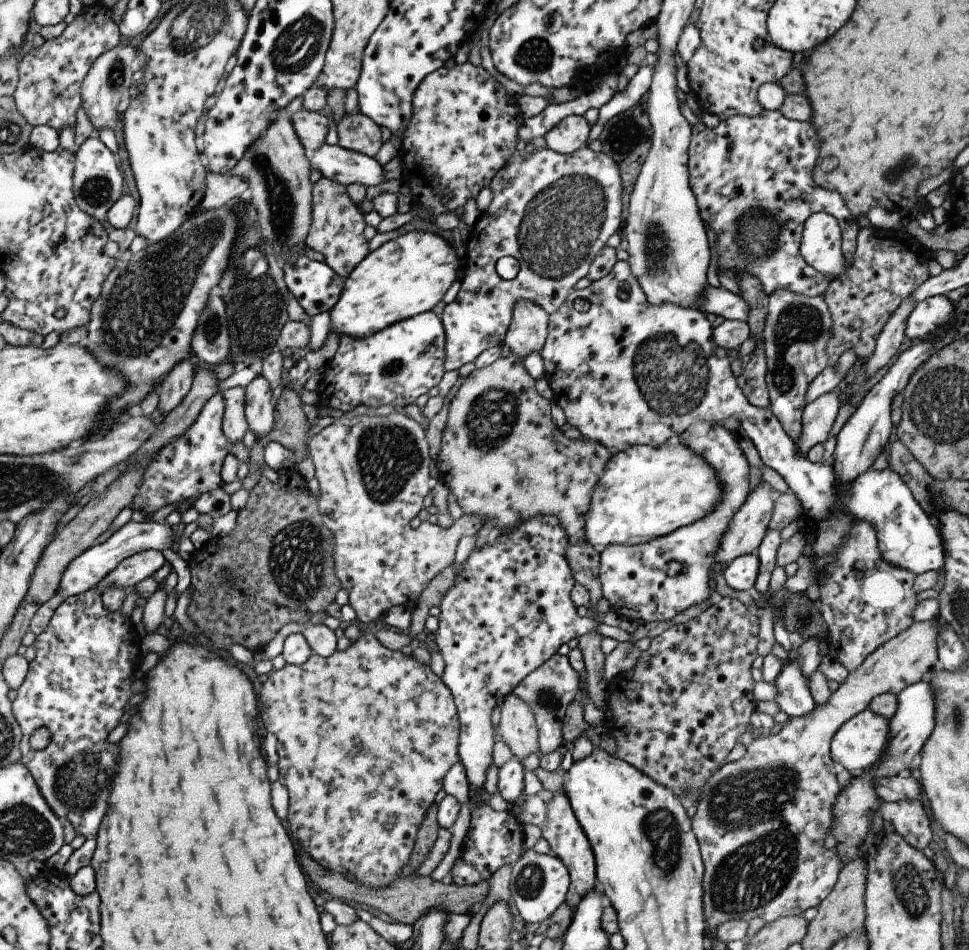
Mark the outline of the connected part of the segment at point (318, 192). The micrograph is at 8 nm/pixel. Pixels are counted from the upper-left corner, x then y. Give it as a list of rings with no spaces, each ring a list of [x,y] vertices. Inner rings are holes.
[[[323,176],[312,183],[312,215],[304,244],[322,254],[323,263],[344,279],[369,252],[367,240],[362,233],[365,228],[363,215],[346,195],[346,187],[343,185]]]

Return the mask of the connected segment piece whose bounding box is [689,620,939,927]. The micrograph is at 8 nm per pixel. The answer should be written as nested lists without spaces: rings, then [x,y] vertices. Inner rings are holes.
[[[921,621],[920,623],[912,622],[906,629],[899,631],[899,634],[890,638],[886,643],[881,644],[871,651],[870,655],[867,655],[863,662],[854,670],[849,671],[843,682],[838,684],[835,691],[831,691],[829,698],[824,703],[816,704],[813,710],[809,714],[788,717],[788,719],[782,723],[781,729],[777,734],[773,734],[770,737],[752,736],[751,742],[745,747],[745,754],[736,761],[726,763],[716,768],[706,778],[703,786],[700,788],[698,794],[697,805],[690,812],[690,827],[696,838],[699,854],[701,854],[701,860],[703,860],[703,916],[705,916],[705,924],[707,927],[719,926],[722,922],[728,920],[744,920],[749,922],[751,918],[759,916],[765,923],[771,922],[779,917],[794,917],[801,916],[804,910],[816,907],[819,902],[823,900],[829,894],[831,887],[835,884],[838,877],[838,872],[842,866],[841,861],[836,857],[833,849],[827,849],[823,846],[823,839],[827,836],[830,830],[831,822],[831,807],[835,802],[837,793],[841,787],[836,781],[836,767],[835,763],[830,757],[830,740],[835,734],[835,731],[852,716],[855,716],[859,711],[868,708],[869,701],[881,693],[891,693],[896,695],[900,690],[903,690],[907,685],[916,683],[922,678],[925,678],[926,674],[929,674],[933,669],[933,664],[937,660],[936,649],[936,634],[938,631],[939,622],[933,621]]]

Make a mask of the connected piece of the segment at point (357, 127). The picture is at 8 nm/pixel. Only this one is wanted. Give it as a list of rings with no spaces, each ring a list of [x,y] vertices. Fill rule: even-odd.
[[[359,112],[344,114],[336,124],[337,145],[368,157],[375,156],[382,140],[377,126],[368,116]]]

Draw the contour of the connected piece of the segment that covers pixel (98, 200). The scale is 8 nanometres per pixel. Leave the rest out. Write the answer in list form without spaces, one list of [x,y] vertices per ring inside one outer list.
[[[91,135],[74,152],[74,171],[72,172],[72,193],[75,204],[97,222],[103,223],[108,208],[121,196],[121,177],[119,162],[96,135]]]

